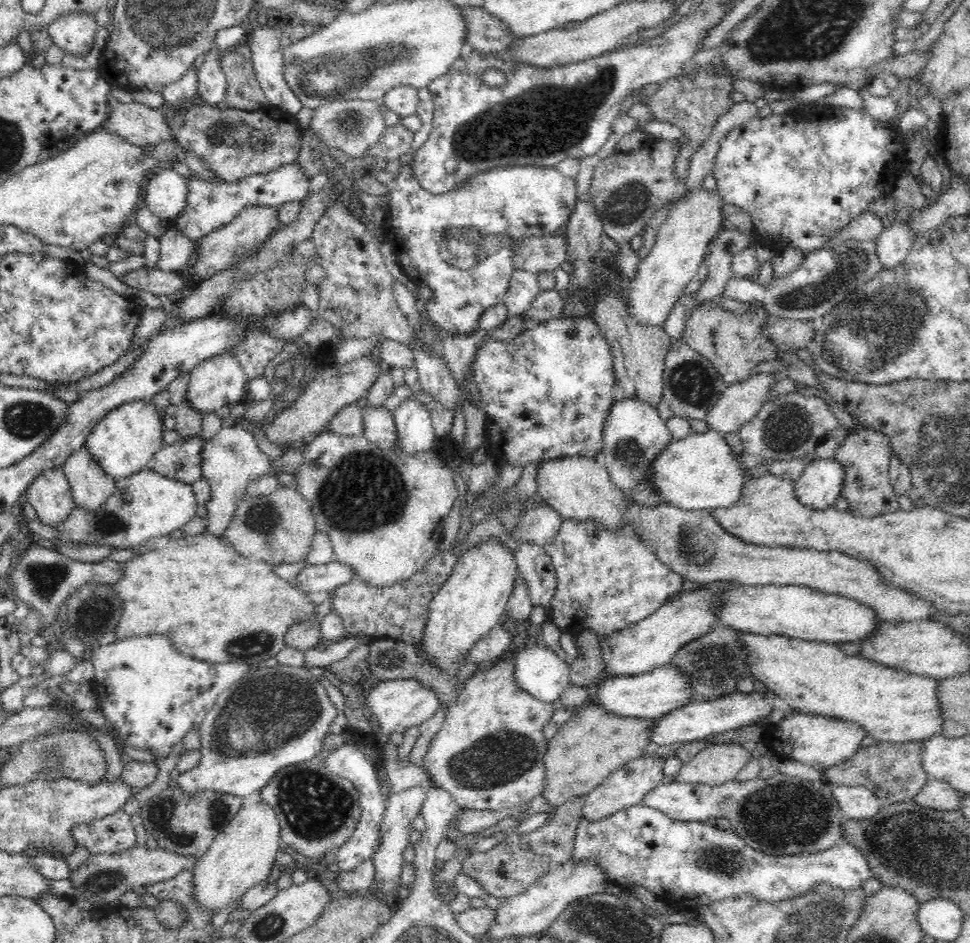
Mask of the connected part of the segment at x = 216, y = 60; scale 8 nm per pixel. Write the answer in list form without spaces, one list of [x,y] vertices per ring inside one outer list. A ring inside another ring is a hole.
[[[213,50],[198,70],[198,102],[196,105],[221,106],[225,100],[227,81],[222,62],[224,52]]]

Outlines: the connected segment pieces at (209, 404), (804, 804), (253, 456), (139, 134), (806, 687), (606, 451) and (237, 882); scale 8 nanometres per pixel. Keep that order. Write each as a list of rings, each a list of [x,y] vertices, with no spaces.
[[[230,352],[212,356],[211,359],[203,360],[197,364],[189,374],[189,385],[187,388],[188,401],[196,411],[200,413],[214,412],[222,406],[231,406],[239,403],[244,396],[247,387],[247,374],[244,372],[238,359]]]
[[[777,773],[767,779],[750,779],[742,783],[732,780],[721,785],[710,786],[694,784],[692,782],[660,783],[656,788],[649,790],[643,798],[644,805],[662,812],[668,818],[675,820],[706,821],[709,818],[725,818],[729,822],[733,833],[744,839],[746,844],[756,850],[762,850],[770,855],[784,856],[785,854],[813,853],[828,850],[834,845],[842,844],[843,816],[835,796],[829,789],[824,778],[814,781],[801,780],[784,773]]]
[[[237,423],[225,424],[211,439],[206,440],[202,458],[202,474],[210,485],[210,502],[206,504],[205,517],[207,532],[214,536],[224,536],[243,495],[246,495],[250,481],[266,474],[278,474],[274,463],[258,447],[256,433],[242,429]]]
[[[110,94],[107,96],[109,102],[109,118],[103,124],[104,130],[114,133],[116,137],[136,146],[154,146],[162,141],[176,140],[176,130],[172,130],[166,122],[164,109],[150,109],[138,102],[132,104],[121,104]]]
[[[740,632],[740,639],[742,639],[742,651],[746,651],[746,661],[749,669],[757,682],[763,682],[769,690],[773,690],[778,697],[782,698],[790,709],[801,712],[802,714],[821,714],[826,718],[838,718],[848,720],[859,724],[865,730],[865,736],[872,736],[876,741],[886,741],[893,743],[906,743],[923,741],[935,734],[943,734],[943,720],[942,711],[940,710],[939,702],[937,701],[937,684],[940,680],[926,677],[925,675],[911,674],[906,671],[886,667],[878,664],[872,660],[866,660],[859,655],[846,655],[840,649],[838,644],[807,641],[800,638],[790,638],[789,636],[782,636],[780,634],[750,634],[748,632]]]
[[[624,397],[615,400],[610,407],[603,428],[603,450],[600,460],[607,468],[610,478],[619,489],[630,493],[634,501],[640,505],[653,507],[663,504],[659,492],[651,484],[651,464],[673,439],[655,406],[644,401]]]
[[[260,800],[248,806],[242,806],[240,809],[226,828],[214,837],[210,848],[202,856],[197,857],[194,863],[193,897],[206,910],[220,912],[222,908],[231,906],[234,900],[238,900],[251,886],[267,880],[276,858],[276,852],[285,846],[281,842],[278,815],[271,806]]]

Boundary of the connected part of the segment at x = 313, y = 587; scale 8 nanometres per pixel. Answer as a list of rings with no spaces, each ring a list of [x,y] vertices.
[[[337,561],[328,564],[307,565],[298,572],[294,586],[304,593],[331,593],[337,586],[356,581],[358,575],[348,567]]]

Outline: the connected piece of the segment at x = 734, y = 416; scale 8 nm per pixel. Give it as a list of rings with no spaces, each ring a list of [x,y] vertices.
[[[772,373],[754,374],[750,378],[728,385],[706,415],[709,430],[725,435],[739,433],[743,424],[771,399]]]

